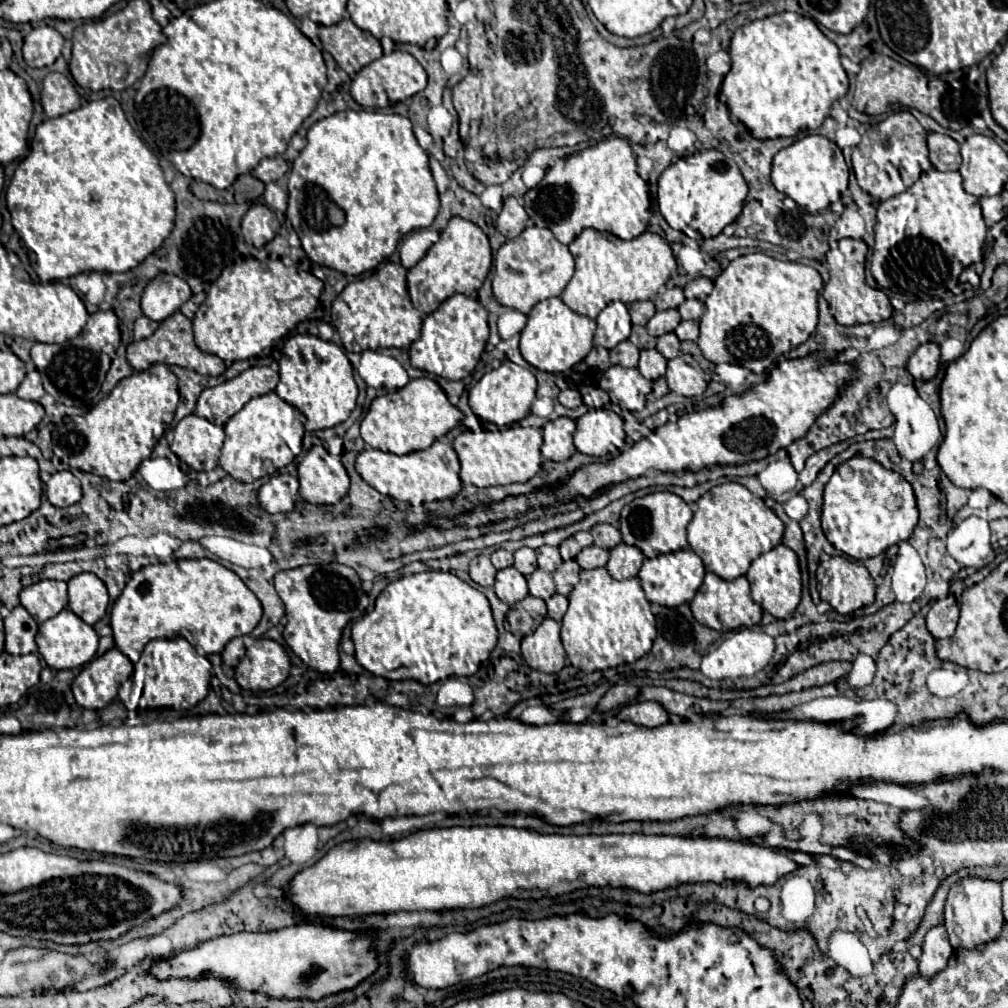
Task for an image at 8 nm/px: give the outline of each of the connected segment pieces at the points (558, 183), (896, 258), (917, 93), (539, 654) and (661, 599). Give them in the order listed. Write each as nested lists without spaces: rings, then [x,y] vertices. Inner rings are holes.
[[[606,138],[558,160],[538,188],[524,194],[524,208],[536,226],[552,230],[562,244],[570,244],[586,228],[632,240],[646,230],[650,220],[648,184],[638,176],[634,152],[624,138]]]
[[[932,168],[906,192],[888,198],[878,206],[872,276],[882,276],[882,288],[912,300],[946,300],[956,294],[960,272],[974,262],[982,262],[986,234],[987,226],[978,198],[962,188],[960,172],[940,172]],[[876,260],[880,260],[880,266]]]
[[[870,54],[866,60],[862,60],[862,70],[856,76],[856,92],[854,92],[854,104],[860,112],[866,114],[888,114],[896,112],[900,108],[916,107],[922,114],[928,114],[940,125],[948,127],[949,120],[940,110],[940,98],[944,95],[947,84],[939,78],[929,77],[918,66],[906,66],[900,64],[884,54]]]
[[[546,618],[534,634],[522,640],[522,656],[534,670],[556,674],[566,666],[566,652],[560,642],[560,624]]]
[[[686,548],[686,550],[678,550],[678,552],[670,552],[670,554],[660,554],[656,558],[646,558],[640,568],[638,578],[642,582],[642,590],[646,592],[646,598],[650,602],[668,606],[668,608],[676,608],[694,598],[694,594],[698,592],[698,588],[704,580],[704,574],[706,574],[706,570],[704,570],[700,556],[696,556],[696,552]]]

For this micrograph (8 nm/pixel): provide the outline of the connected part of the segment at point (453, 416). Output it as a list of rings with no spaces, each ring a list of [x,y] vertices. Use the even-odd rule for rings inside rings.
[[[432,378],[410,380],[398,392],[390,392],[374,398],[368,414],[360,424],[360,432],[366,444],[376,450],[392,454],[410,454],[416,450],[430,448],[434,440],[448,434],[462,420],[462,412],[452,406],[446,392]]]

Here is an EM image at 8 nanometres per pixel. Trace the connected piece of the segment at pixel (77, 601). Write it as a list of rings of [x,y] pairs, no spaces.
[[[78,574],[68,582],[68,608],[86,624],[96,624],[108,610],[108,590],[94,574]]]

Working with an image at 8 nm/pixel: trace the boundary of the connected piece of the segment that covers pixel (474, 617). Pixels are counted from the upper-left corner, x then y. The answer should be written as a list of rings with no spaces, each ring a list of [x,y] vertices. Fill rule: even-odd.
[[[422,572],[390,582],[376,606],[352,626],[356,660],[386,680],[434,684],[450,676],[472,676],[498,642],[488,598],[450,572]]]

